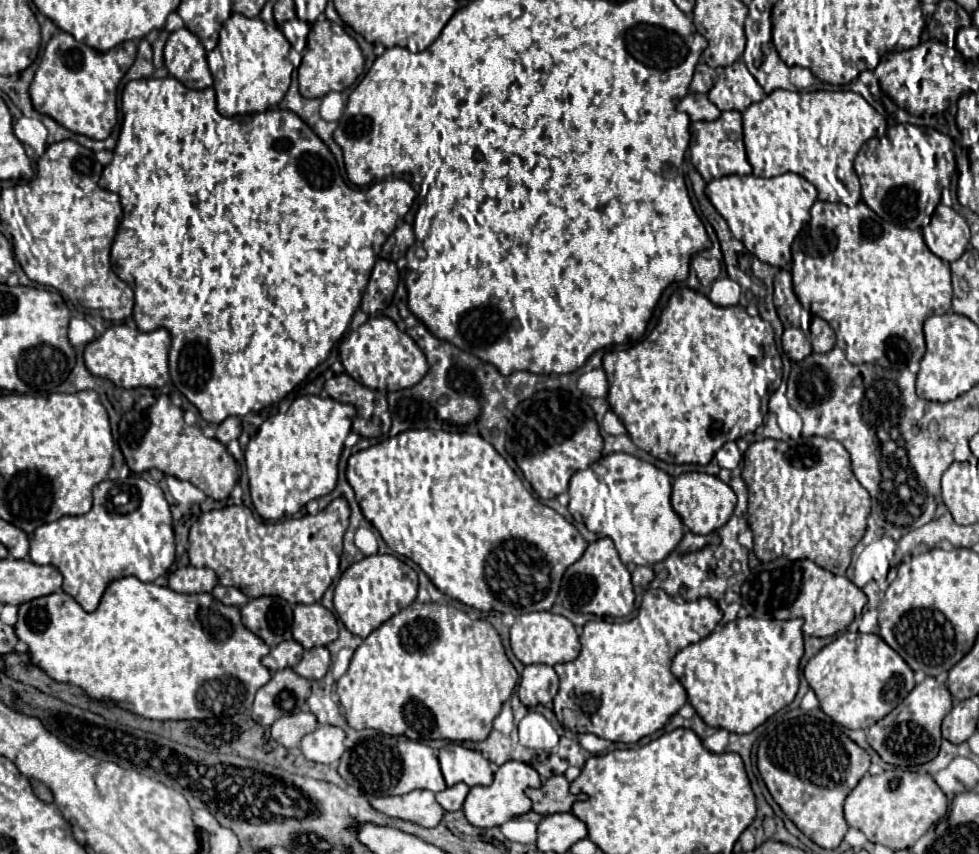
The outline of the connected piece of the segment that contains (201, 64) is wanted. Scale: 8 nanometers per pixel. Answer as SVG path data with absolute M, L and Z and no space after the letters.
M186 27L170 33L164 47L164 63L172 77L188 89L212 87L212 75L206 61L206 49Z

